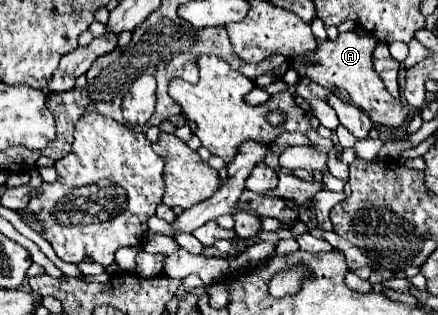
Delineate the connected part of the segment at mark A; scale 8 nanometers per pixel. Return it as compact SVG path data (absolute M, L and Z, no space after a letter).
M343 32L337 36L337 40L319 40L317 38L317 48L309 54L301 54L301 58L291 60L291 64L299 74L309 76L313 82L321 84L323 88L333 88L333 86L345 88L349 92L351 102L355 106L359 106L375 124L397 128L407 120L409 110L403 106L401 100L393 98L387 92L387 88L383 86L383 80L373 70L371 52L373 52L375 44L377 44L377 40L373 36L369 36L369 34L359 36L355 32L347 32L347 34Z

